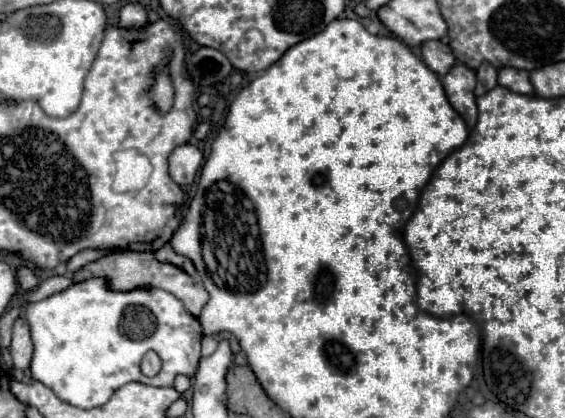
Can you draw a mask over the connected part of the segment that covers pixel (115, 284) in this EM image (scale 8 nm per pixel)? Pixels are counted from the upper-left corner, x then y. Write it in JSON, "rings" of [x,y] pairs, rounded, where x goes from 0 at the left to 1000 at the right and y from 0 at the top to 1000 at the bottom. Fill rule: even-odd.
{"rings":[[[207,598],[196,617],[193,608],[168,622],[168,627],[158,627],[154,636],[147,636],[143,646],[136,646],[129,656],[129,670],[133,675],[147,675],[154,665],[168,665],[168,660],[182,660],[193,670],[196,689],[204,694],[235,694],[242,684],[274,684],[274,689],[285,689],[285,694],[296,694],[303,703],[310,703],[317,718],[327,722],[327,737],[335,751],[342,756],[352,756],[352,746],[359,742],[359,732],[366,727],[370,718],[370,703],[366,694],[359,694],[359,679],[345,665],[338,665],[335,656],[327,656],[320,641],[306,636],[306,632],[292,632],[292,627],[281,627],[274,622],[271,603],[239,603],[239,598]]]}

